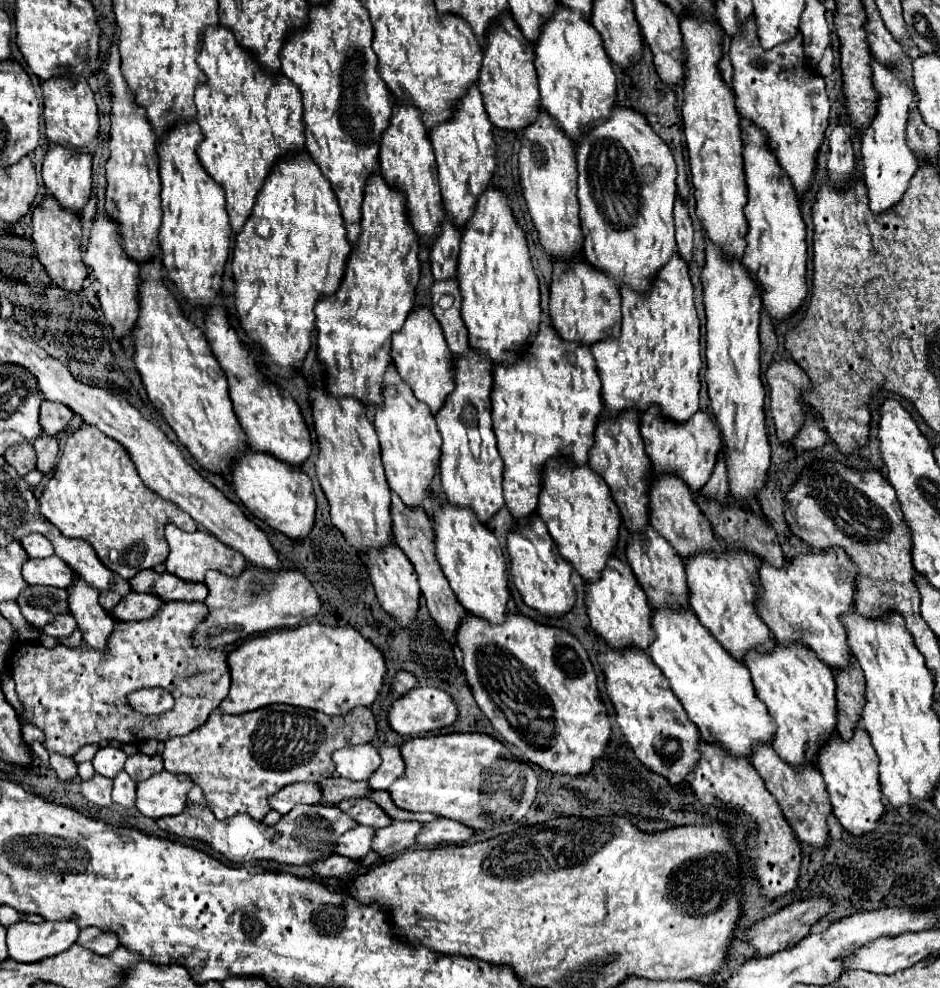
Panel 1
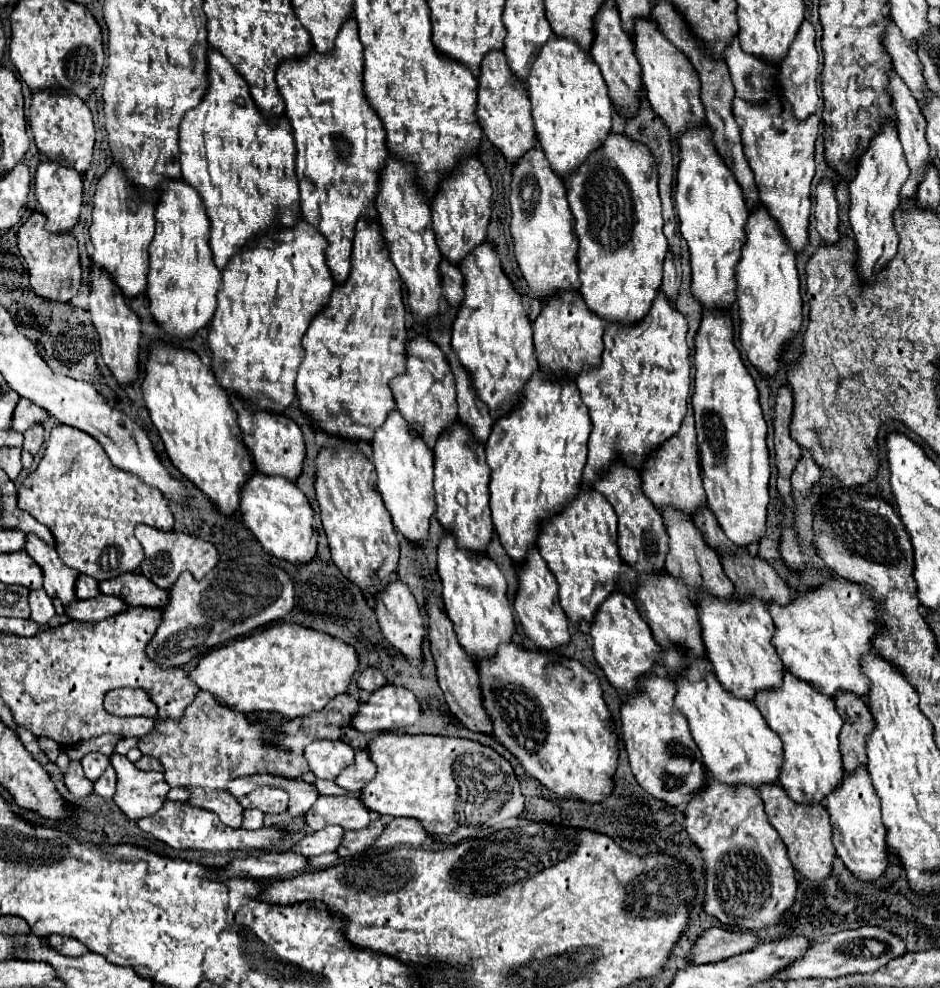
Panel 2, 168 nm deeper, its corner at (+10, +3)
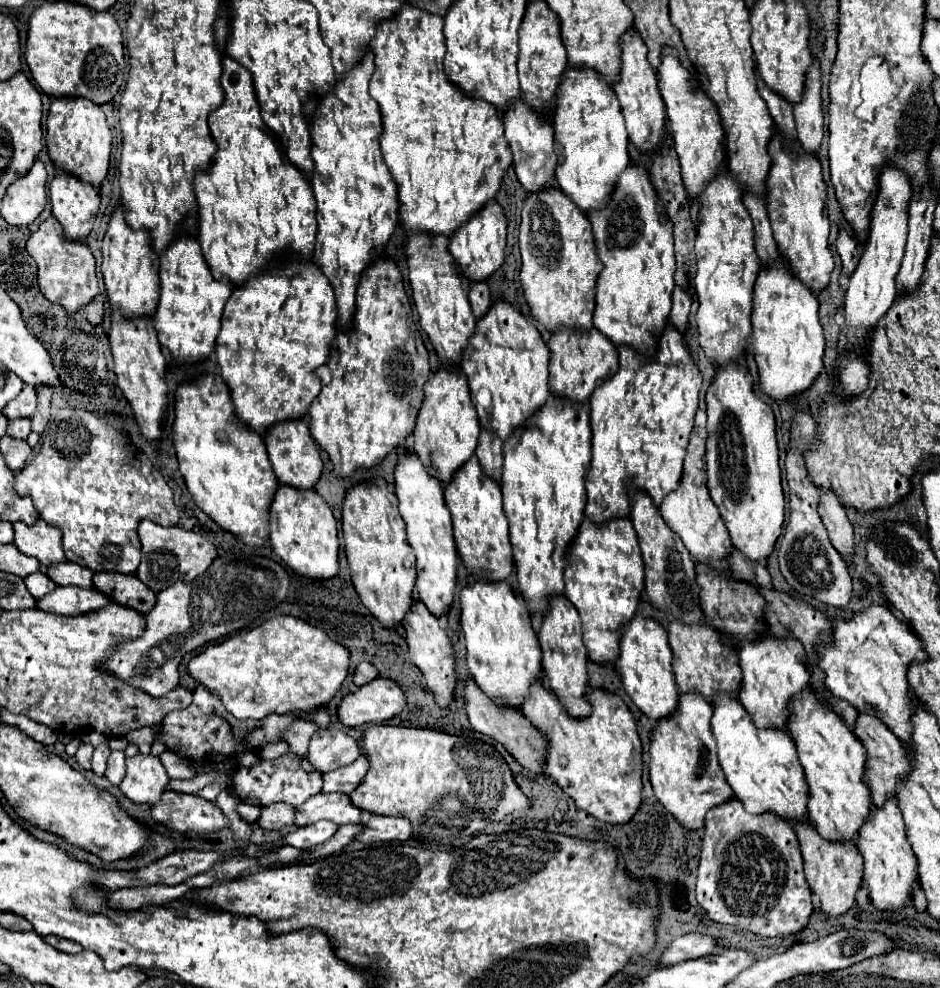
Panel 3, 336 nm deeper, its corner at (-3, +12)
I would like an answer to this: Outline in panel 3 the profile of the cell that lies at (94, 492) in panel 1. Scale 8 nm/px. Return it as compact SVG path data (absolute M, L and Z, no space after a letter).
M67 406L67 408L59 410L59 412L49 420L47 428L45 428L43 434L41 434L39 452L37 452L35 458L33 458L31 462L27 462L27 466L15 476L15 490L17 490L21 496L29 496L29 498L33 500L33 506L35 506L35 510L39 512L39 516L41 516L47 524L53 524L53 526L57 526L57 528L63 532L63 540L61 540L61 542L63 542L65 558L67 558L69 562L87 566L87 568L93 570L93 572L121 572L121 574L133 574L135 568L139 566L139 560L141 560L141 554L139 554L139 538L135 536L135 528L139 526L139 522L141 522L143 518L149 518L149 520L153 520L155 524L163 524L165 528L169 528L169 526L175 526L177 520L179 520L179 510L177 510L175 504L173 504L173 492L171 492L171 488L167 486L165 478L151 466L149 458L147 458L147 462L145 462L145 466L143 466L143 472L141 472L141 470L137 472L137 470L125 466L125 456L127 456L129 448L135 448L135 446L129 442L129 438L123 436L123 434L121 434L117 428L113 428L111 424L103 422L97 414L87 412L87 410L81 410L81 408L69 408L69 406Z

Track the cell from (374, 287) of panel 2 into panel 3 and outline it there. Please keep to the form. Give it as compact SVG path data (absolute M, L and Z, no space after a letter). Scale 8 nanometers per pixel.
M377 258L371 268L361 276L357 290L357 310L353 316L353 328L337 334L331 358L317 368L321 378L321 394L309 408L309 432L321 450L329 454L333 474L337 478L349 478L355 470L369 470L381 464L393 448L403 446L405 438L413 432L417 414L423 402L423 386L431 374L429 354L423 346L417 328L411 328L411 304L403 288L399 268L385 258Z

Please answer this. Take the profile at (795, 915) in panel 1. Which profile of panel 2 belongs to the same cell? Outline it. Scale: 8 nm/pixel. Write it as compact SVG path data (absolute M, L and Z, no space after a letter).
M712 927L712 929L706 929L696 941L696 947L692 951L694 953L692 961L696 965L724 961L728 957L754 949L758 943L760 943L760 937L752 935L750 931L736 933L726 927Z

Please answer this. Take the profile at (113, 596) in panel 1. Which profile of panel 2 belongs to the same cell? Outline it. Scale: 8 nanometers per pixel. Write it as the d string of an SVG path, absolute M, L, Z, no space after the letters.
M86 575L78 577L78 581L76 581L76 597L78 599L90 599L90 597L96 597L98 593L100 593L98 581L94 581L92 577L86 577Z

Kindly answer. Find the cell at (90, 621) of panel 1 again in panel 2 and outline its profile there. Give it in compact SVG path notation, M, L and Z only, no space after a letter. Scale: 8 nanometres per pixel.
M28 535L24 551L30 553L30 557L34 561L38 561L38 565L42 565L44 591L52 599L60 599L64 609L68 609L70 603L78 601L78 597L76 597L76 581L78 581L80 573L76 569L64 565L54 547L46 545L42 539L38 539L34 535Z

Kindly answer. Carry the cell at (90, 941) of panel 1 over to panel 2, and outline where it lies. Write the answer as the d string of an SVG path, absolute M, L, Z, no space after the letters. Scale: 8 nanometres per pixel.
M54 935L54 937L48 937L50 941L50 947L56 949L58 953L64 953L64 955L70 955L70 957L78 957L78 955L84 955L88 949L86 945L82 945L78 939L74 937L64 937L64 935Z

